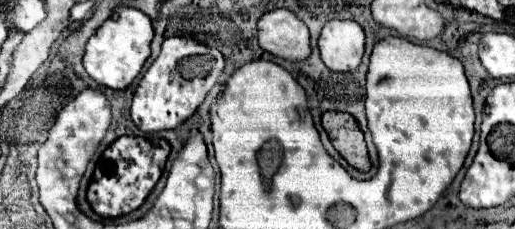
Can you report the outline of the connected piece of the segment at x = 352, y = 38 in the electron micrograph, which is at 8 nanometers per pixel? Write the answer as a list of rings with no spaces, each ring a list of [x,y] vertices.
[[[329,21],[321,29],[319,51],[323,63],[337,73],[355,71],[363,59],[365,33],[355,21]]]

